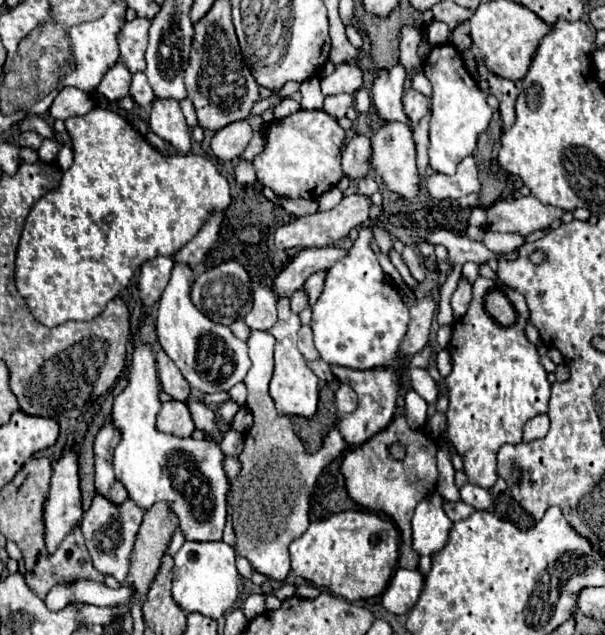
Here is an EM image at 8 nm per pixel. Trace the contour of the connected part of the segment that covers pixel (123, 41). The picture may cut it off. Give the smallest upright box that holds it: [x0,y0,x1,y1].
[117,18,151,50]

